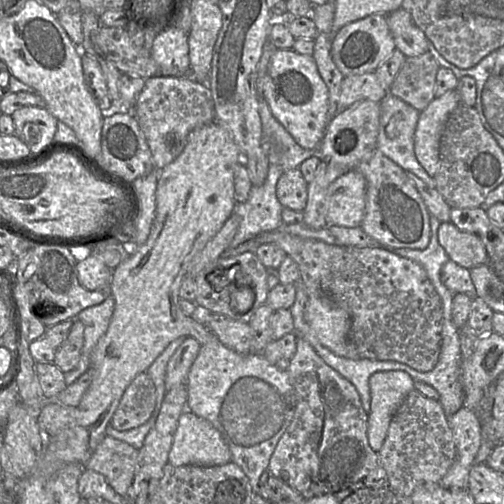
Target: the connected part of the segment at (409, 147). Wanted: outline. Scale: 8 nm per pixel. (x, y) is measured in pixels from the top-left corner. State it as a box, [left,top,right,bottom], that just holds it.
[376,93,435,187]

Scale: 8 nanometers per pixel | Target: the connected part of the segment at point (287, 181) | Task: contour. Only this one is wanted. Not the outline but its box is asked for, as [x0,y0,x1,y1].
[277,168,308,212]

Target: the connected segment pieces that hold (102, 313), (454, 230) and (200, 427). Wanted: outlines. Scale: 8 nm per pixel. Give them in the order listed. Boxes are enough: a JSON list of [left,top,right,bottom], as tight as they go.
[[65,296,115,386],[438,221,488,268],[168,410,232,466]]

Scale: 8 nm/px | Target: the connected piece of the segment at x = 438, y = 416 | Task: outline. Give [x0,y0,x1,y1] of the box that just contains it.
[378,390,456,497]

